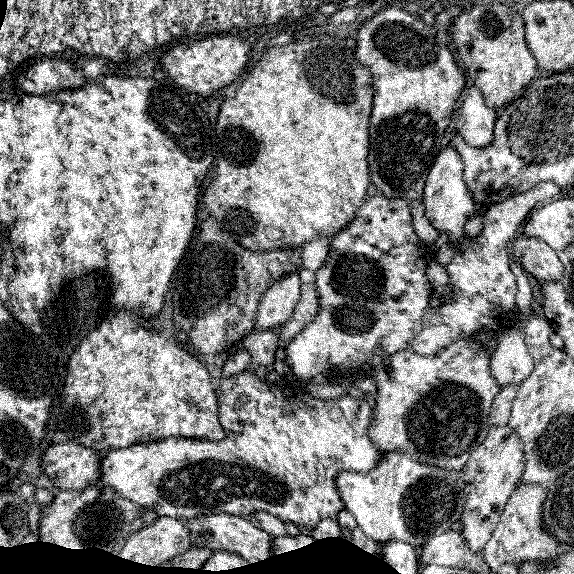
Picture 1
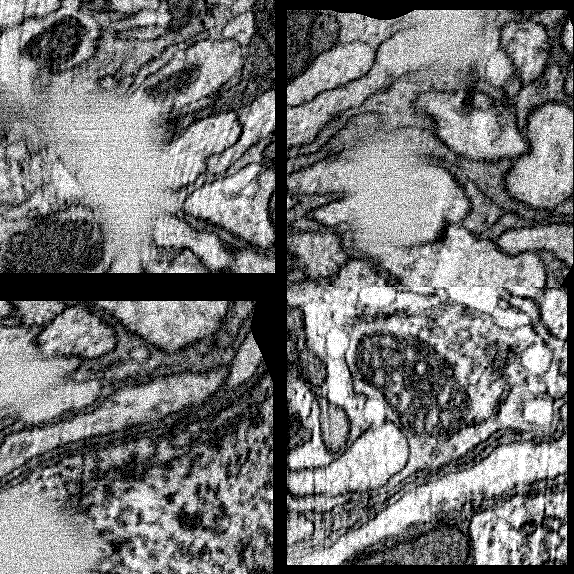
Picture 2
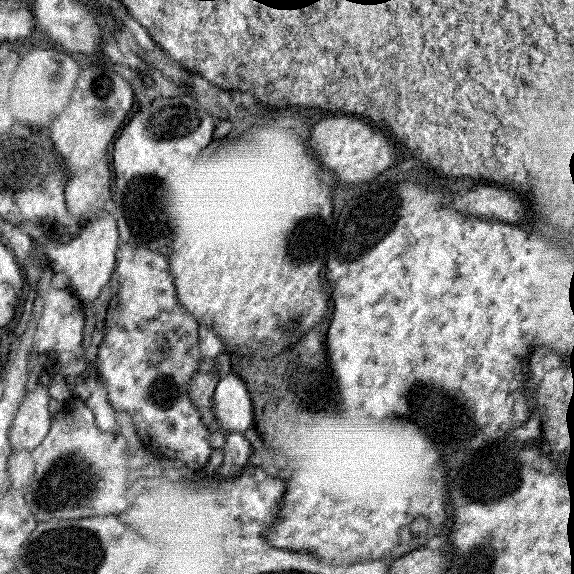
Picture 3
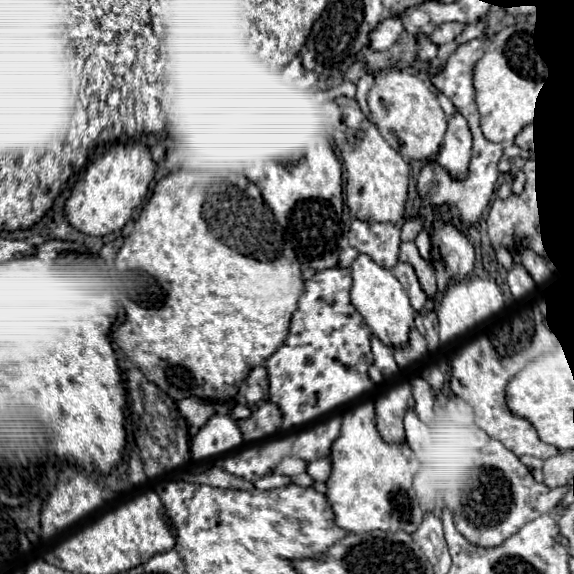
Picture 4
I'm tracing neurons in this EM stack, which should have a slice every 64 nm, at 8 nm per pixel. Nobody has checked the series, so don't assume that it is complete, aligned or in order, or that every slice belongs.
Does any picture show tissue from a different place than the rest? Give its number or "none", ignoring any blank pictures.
2

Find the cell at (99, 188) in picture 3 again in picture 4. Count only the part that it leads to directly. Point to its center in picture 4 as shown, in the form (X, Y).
(381, 241)

